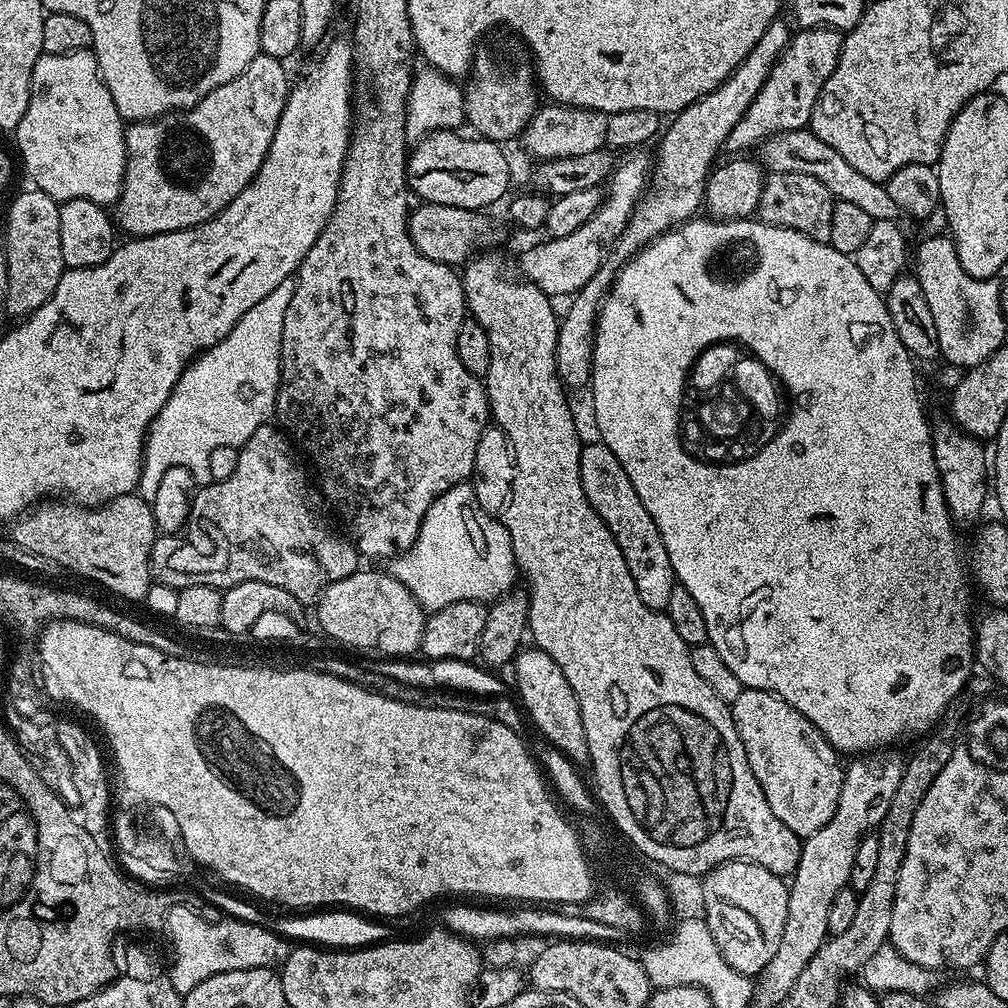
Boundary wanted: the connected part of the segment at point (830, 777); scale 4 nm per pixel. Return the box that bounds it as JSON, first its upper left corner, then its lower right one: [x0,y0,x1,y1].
[730,688,844,838]

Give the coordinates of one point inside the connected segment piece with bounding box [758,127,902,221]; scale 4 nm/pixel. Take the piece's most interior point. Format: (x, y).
(800, 151)

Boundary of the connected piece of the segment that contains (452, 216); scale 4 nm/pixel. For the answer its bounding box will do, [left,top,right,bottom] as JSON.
[408,202,500,266]

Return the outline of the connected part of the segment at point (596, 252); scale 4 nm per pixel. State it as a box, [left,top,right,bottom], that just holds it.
[519,150,654,298]

